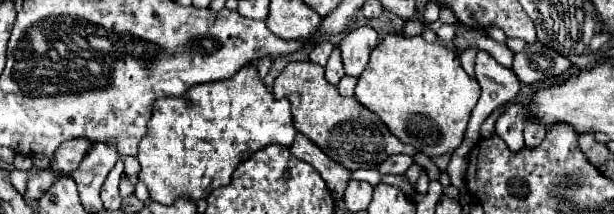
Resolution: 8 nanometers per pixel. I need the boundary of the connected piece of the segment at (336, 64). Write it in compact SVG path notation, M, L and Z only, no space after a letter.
M334 47L328 63L326 63L326 81L332 83L332 85L338 85L338 81L342 79L344 75L344 67L342 67L342 57L340 57L340 49Z

